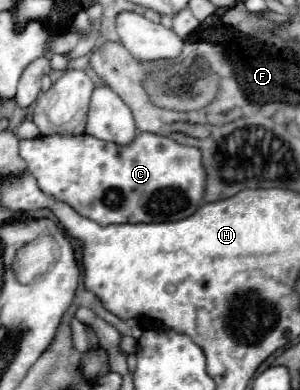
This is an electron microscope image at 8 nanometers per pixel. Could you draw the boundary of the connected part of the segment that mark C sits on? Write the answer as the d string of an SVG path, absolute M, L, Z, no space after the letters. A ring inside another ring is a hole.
M139 133L129 145L101 141L93 135L37 137L21 141L21 157L43 193L65 201L99 225L191 217L203 203L207 185L201 151L155 133Z

